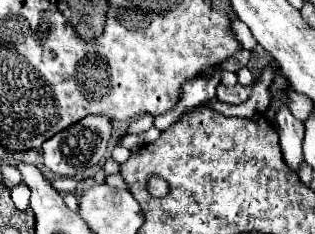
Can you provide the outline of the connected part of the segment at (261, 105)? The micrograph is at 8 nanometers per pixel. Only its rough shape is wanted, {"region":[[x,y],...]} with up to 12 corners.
{"region":[[264,67],[246,103],[222,107],[208,103],[214,111],[234,117],[264,113],[270,105],[274,67]]}

